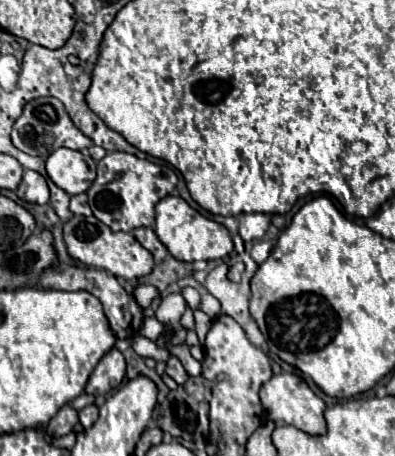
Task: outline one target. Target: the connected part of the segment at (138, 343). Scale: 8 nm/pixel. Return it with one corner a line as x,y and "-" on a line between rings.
136,336
134,338
134,344
132,344
134,352
142,358
154,358
154,360
168,360
170,352
166,348
160,348
156,346
156,342
144,338
144,336

